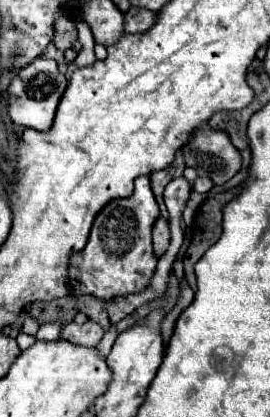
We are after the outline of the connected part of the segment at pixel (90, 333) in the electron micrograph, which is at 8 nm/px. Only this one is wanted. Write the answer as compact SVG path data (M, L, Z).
M89 321L89 323L83 323L83 325L77 325L77 323L67 323L63 327L63 333L61 337L71 341L71 343L77 343L77 345L85 345L85 347L95 347L101 337L103 337L103 327L95 321Z

